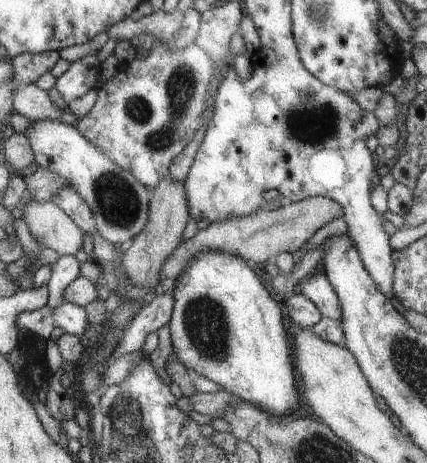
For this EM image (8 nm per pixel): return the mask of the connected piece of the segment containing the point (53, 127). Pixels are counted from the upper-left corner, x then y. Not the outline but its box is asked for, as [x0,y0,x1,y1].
[24,120,152,244]

